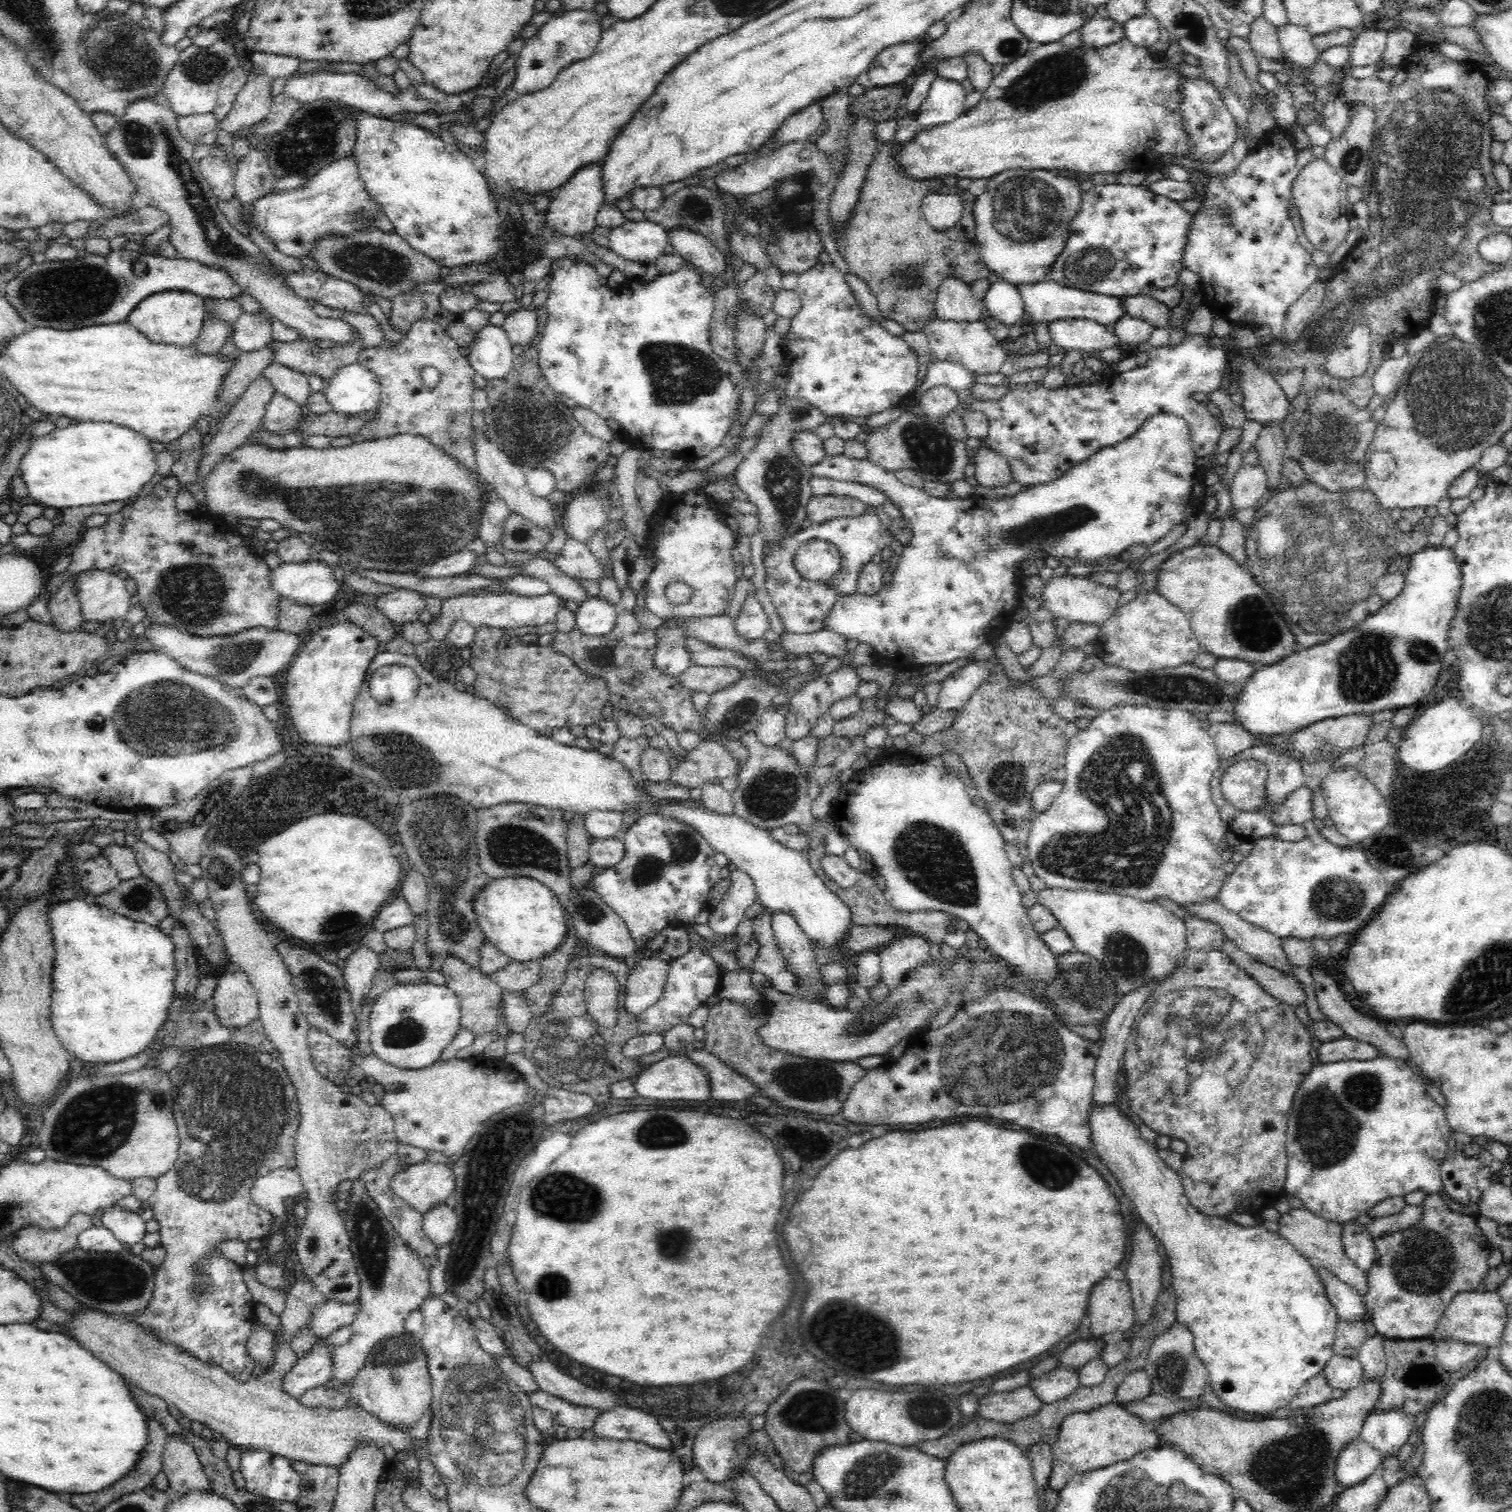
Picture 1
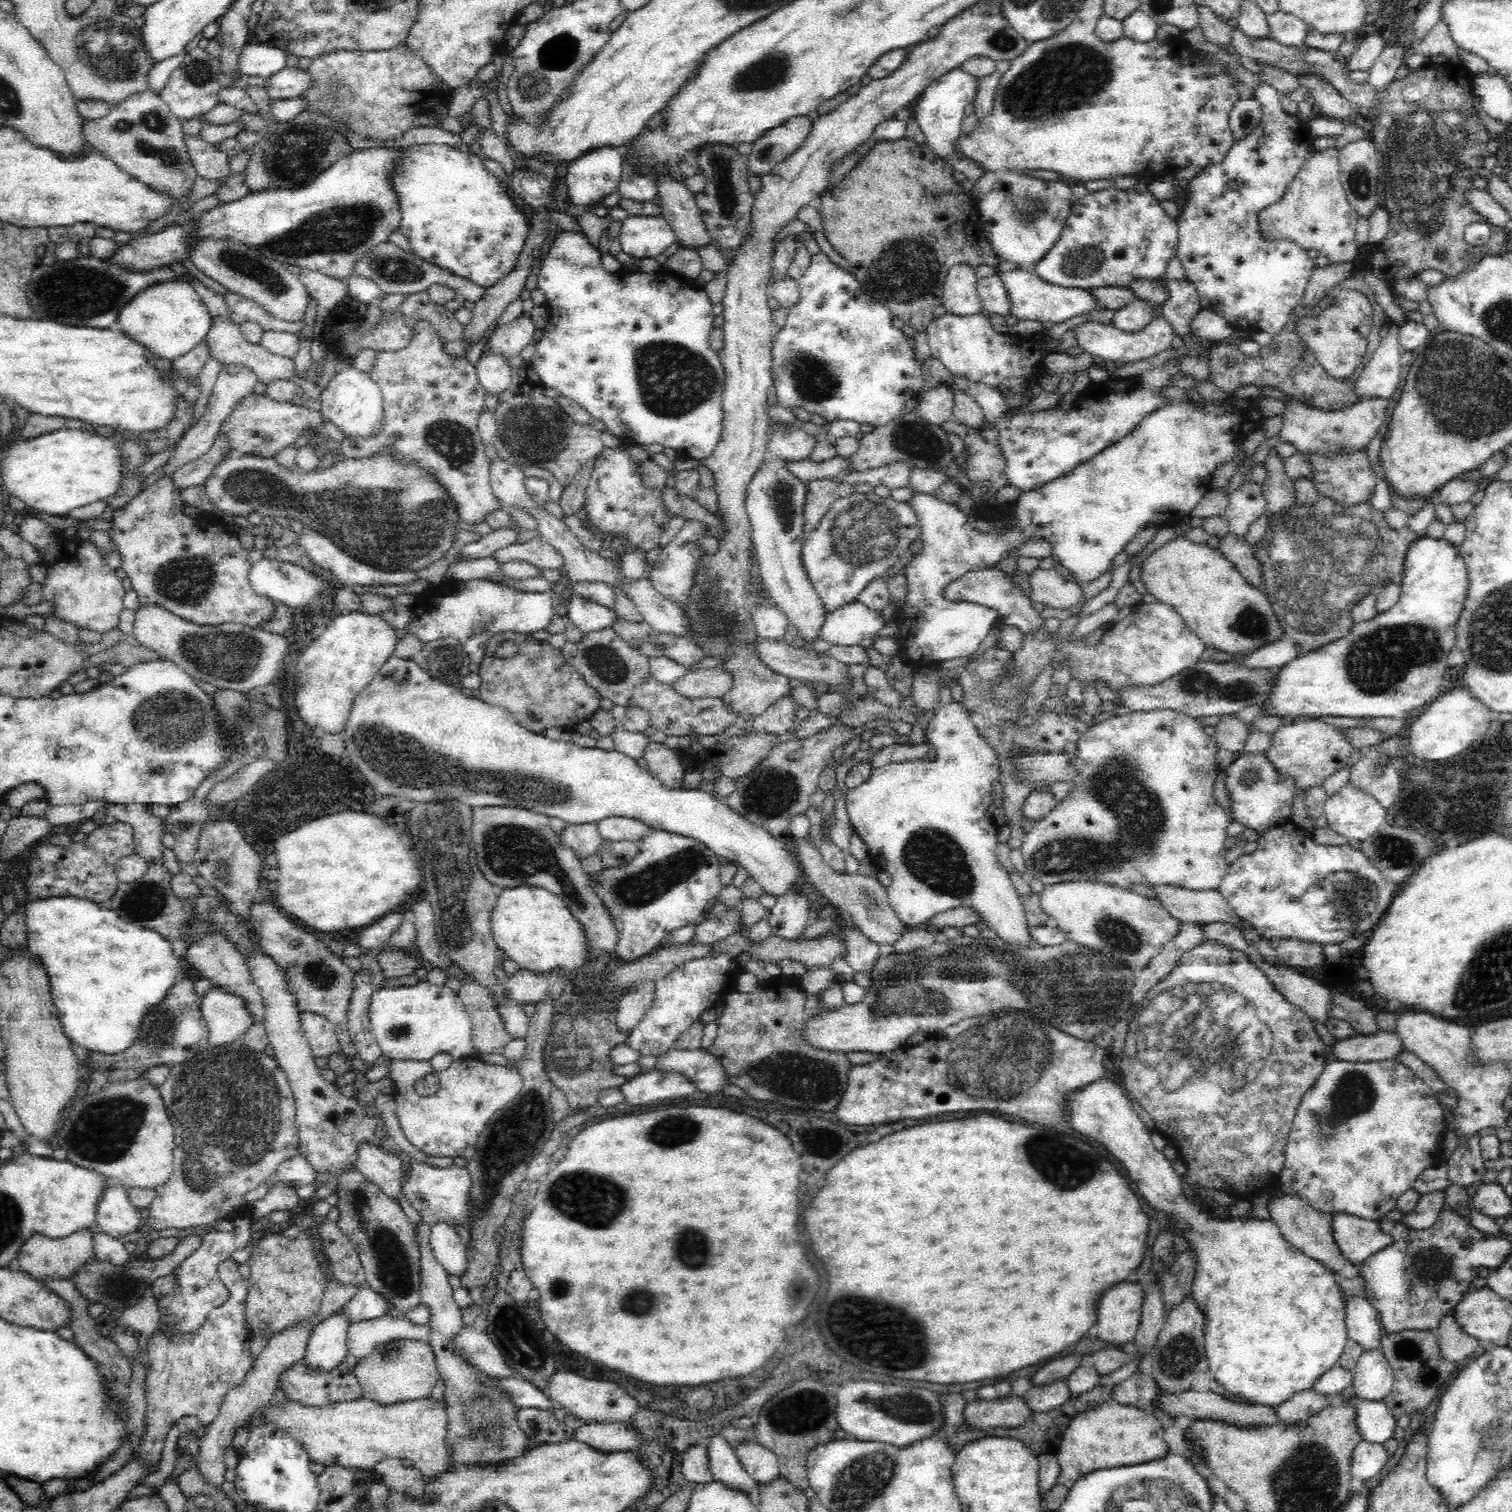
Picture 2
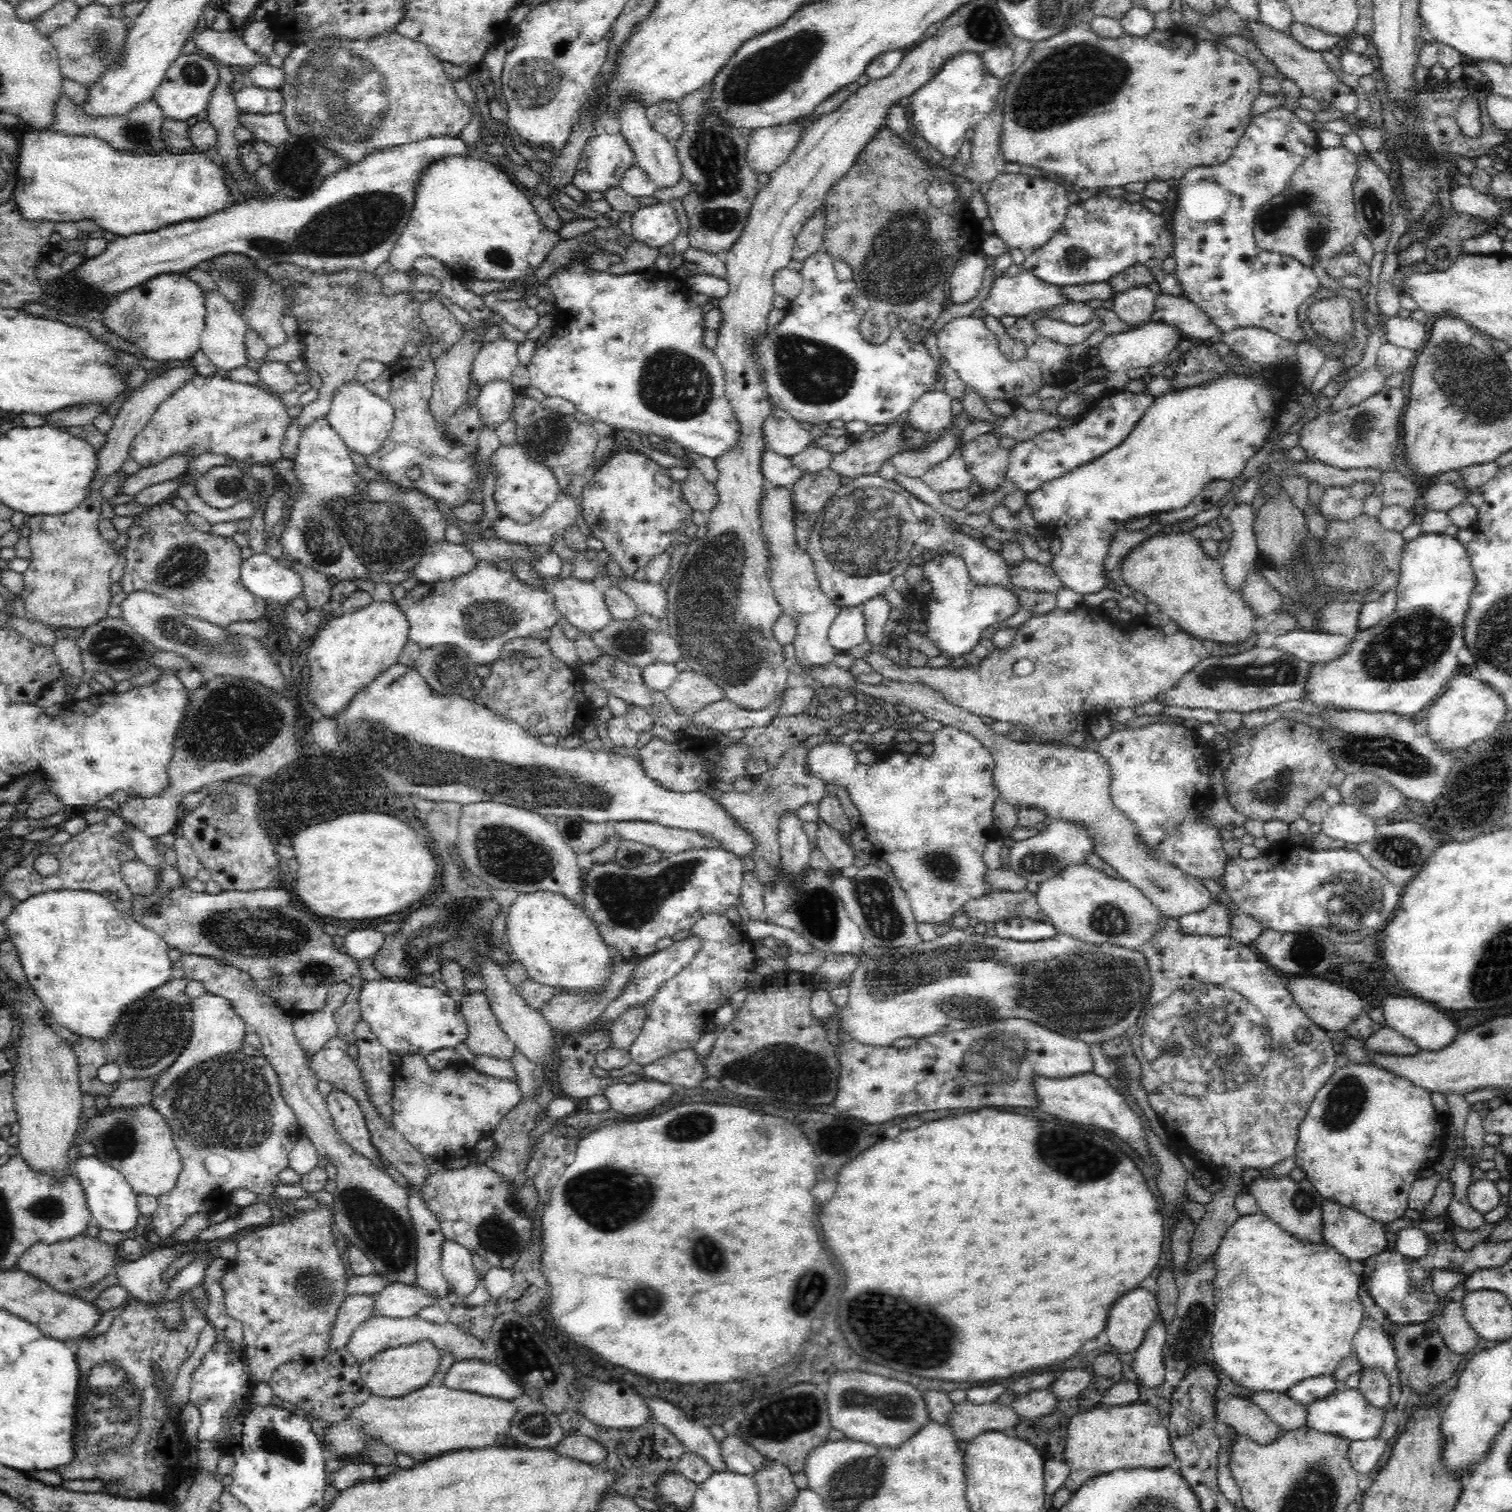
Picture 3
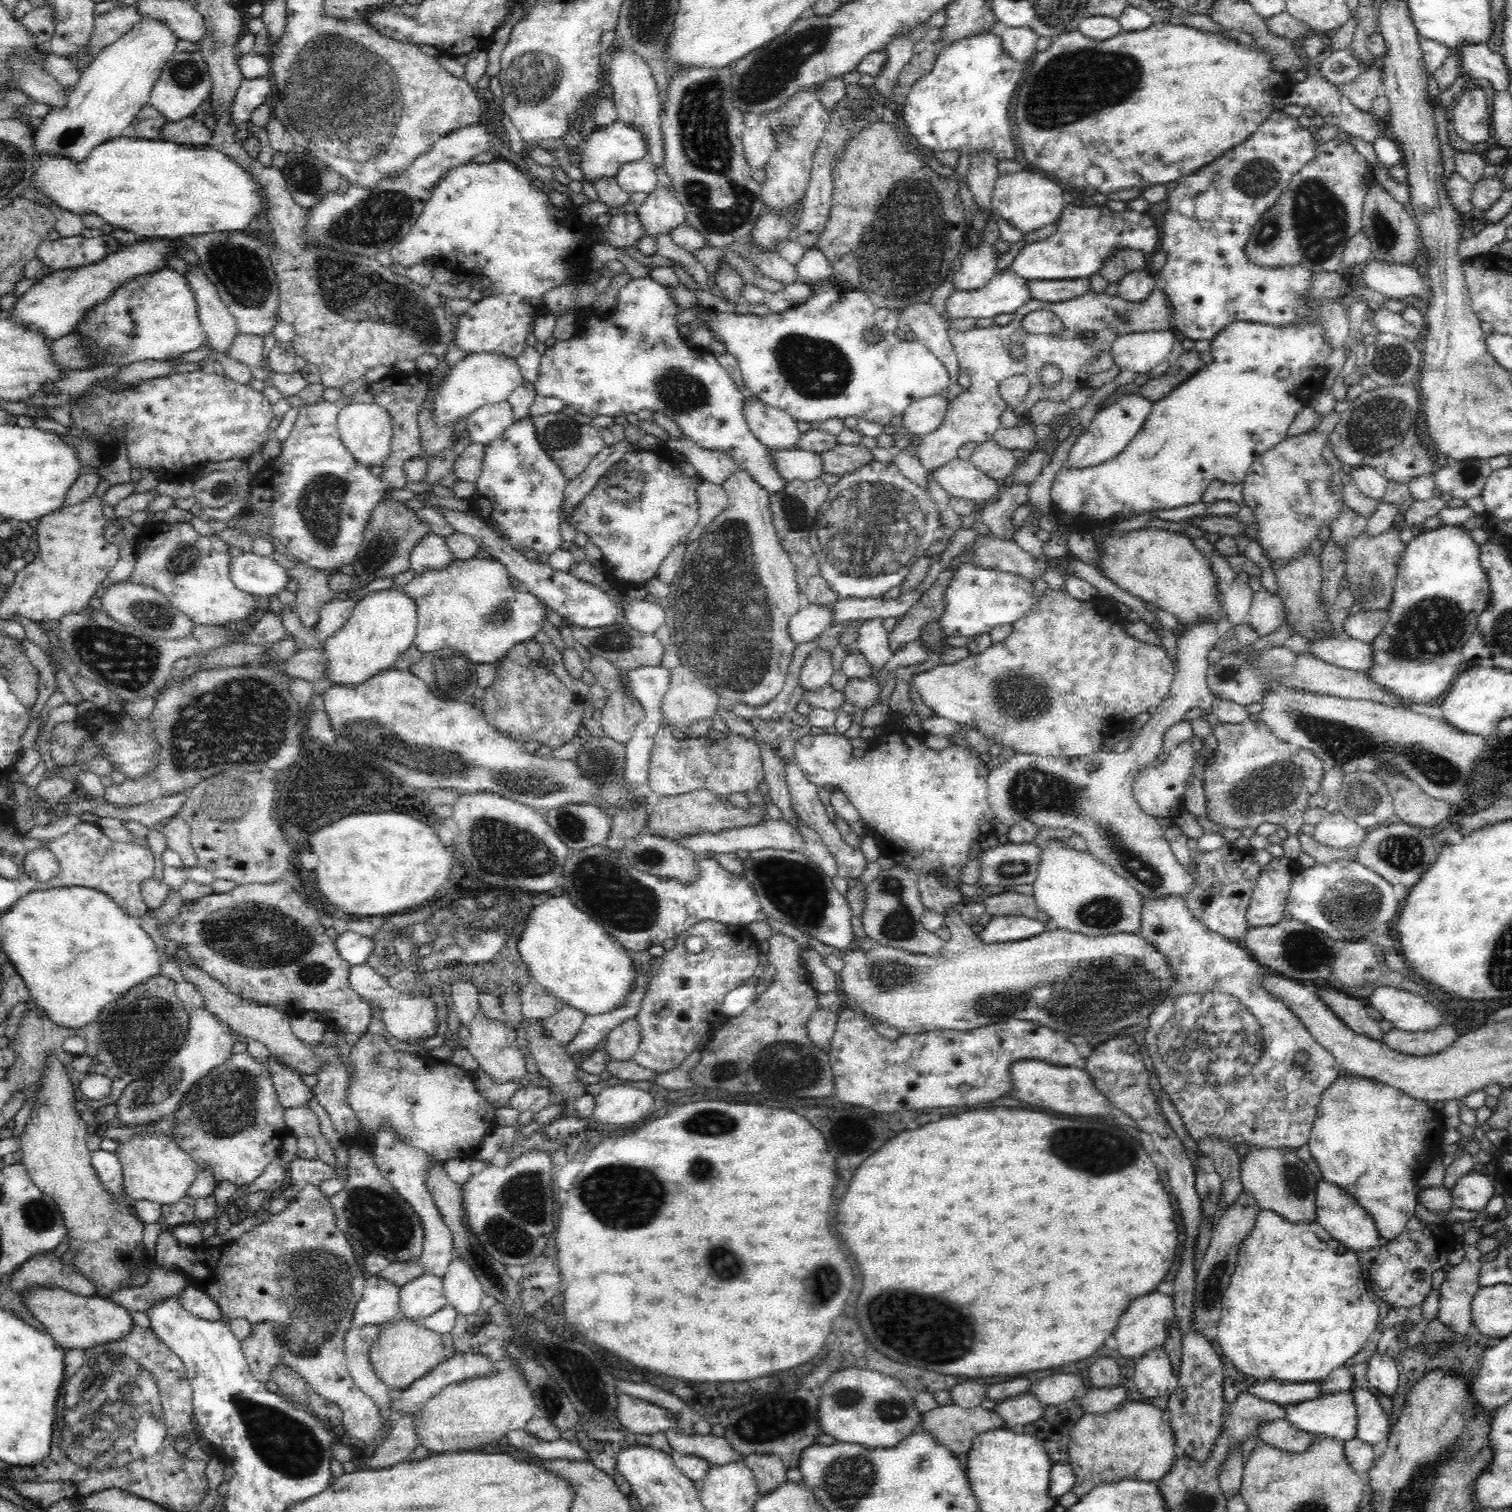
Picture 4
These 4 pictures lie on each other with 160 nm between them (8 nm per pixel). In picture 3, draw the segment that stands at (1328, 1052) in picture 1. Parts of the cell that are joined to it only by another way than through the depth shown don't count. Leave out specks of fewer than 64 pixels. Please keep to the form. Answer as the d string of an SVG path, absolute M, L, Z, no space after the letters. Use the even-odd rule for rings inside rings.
M1382 1026L1374 1034L1365 1039L1365 1048L1369 1052L1381 1052L1384 1055L1410 1056L1420 1051L1412 1039L1406 1038L1394 1029Z

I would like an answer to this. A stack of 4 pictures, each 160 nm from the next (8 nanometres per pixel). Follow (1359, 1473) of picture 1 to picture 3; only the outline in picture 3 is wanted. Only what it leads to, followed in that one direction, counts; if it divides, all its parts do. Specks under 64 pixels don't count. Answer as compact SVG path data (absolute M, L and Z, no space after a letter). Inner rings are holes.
M1381 1438L1352 1441L1347 1451L1347 1458L1357 1474L1375 1473L1376 1464L1385 1448L1385 1441Z

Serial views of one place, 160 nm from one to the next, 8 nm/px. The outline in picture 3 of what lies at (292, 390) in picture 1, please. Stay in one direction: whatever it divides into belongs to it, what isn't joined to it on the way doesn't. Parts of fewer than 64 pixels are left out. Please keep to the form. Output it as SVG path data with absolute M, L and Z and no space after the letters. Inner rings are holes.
M204 290L204 330L201 332L200 346L214 366L224 370L234 370L246 365L248 354L244 347L245 332L249 329L244 318L234 310L231 302L217 290Z

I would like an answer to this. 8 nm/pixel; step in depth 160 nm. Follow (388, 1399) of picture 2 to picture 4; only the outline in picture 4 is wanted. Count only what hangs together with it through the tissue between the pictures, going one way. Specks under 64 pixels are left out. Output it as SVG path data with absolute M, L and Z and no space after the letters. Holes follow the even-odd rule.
M401 1316L378 1325L378 1334L374 1336L369 1350L368 1372L373 1373L387 1386L405 1389L414 1380L423 1378L435 1366L444 1362L444 1343L437 1332L428 1330L422 1323Z

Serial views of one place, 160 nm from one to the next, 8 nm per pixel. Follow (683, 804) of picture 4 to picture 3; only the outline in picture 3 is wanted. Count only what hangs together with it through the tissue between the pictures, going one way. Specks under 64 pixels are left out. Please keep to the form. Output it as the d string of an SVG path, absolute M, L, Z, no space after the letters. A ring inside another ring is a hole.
M791 748L781 756L779 763L766 774L760 775L760 780L748 792L723 792L718 788L702 785L698 791L708 795L728 812L730 819L754 839L755 869L752 871L758 880L768 884L768 880L776 880L776 866L781 864L781 852L778 836L778 824L784 811L798 811L806 804L819 803L827 792L820 777L812 775L806 764L806 748Z

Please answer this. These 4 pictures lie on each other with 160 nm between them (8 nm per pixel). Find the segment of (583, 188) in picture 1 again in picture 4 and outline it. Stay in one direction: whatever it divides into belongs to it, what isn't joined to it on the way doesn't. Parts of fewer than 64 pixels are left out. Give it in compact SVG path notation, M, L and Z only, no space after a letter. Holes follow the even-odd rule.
M615 121L607 127L598 129L586 139L583 147L582 161L579 164L584 177L583 185L587 187L588 180L592 180L592 178L616 176L623 164L640 160L648 155L648 147L647 138L624 122Z

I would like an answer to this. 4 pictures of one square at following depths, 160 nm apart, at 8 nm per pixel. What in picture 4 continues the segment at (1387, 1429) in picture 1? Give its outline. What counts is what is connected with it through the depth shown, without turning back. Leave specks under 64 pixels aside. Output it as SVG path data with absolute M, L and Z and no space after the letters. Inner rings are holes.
M1328 1393L1310 1400L1283 1406L1288 1420L1296 1429L1315 1436L1329 1437L1344 1442L1355 1438L1357 1432L1357 1406L1352 1393Z

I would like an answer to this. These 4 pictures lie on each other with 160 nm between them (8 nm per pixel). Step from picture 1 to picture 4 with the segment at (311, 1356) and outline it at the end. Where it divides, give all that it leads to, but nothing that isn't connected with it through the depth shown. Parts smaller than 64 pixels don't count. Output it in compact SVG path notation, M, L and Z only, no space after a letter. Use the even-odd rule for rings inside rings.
M372 1275L370 1278L366 1278L363 1295L357 1304L356 1310L353 1312L352 1326L361 1327L364 1325L385 1324L399 1316L400 1289L400 1284L394 1284L383 1276Z

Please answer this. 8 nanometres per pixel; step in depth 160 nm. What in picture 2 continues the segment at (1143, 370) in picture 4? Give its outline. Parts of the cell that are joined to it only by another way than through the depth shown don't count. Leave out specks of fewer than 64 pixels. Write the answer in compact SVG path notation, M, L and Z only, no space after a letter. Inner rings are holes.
M1163 312L1158 313L1157 317L1149 322L1141 331L1124 332L1116 327L1102 325L1102 323L1092 323L1092 320L1075 326L1077 344L1082 346L1088 354L1099 356L1110 364L1111 367L1122 366L1128 362L1138 362L1156 356L1163 350L1171 348L1172 340L1176 336L1174 325L1171 325Z

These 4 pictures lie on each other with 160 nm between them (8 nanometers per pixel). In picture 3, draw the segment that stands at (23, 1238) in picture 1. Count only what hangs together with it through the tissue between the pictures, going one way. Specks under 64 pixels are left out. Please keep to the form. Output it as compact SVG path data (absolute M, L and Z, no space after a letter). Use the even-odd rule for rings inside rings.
M84 1232L67 1241L47 1245L42 1241L24 1251L17 1262L18 1270L48 1283L58 1292L77 1294L80 1289L93 1287L105 1276L114 1273L117 1247L99 1242L96 1237L86 1237Z

